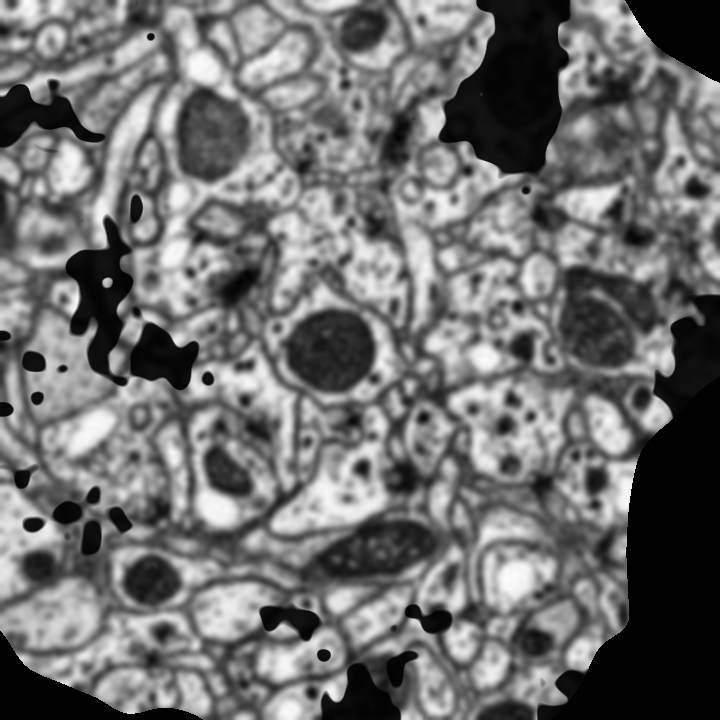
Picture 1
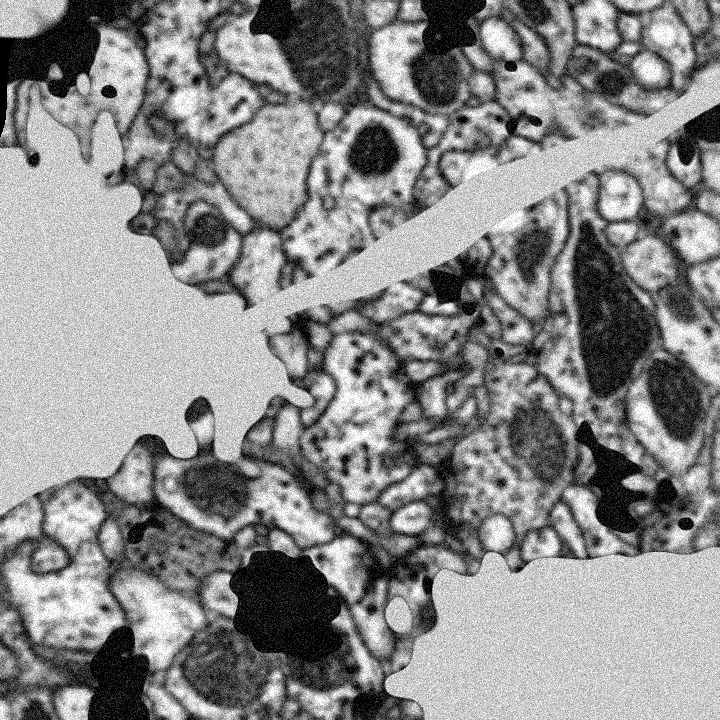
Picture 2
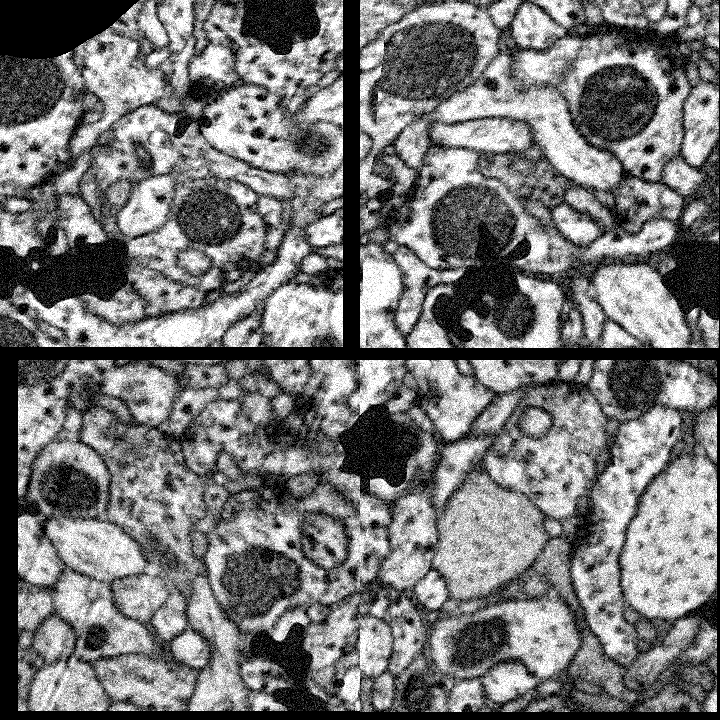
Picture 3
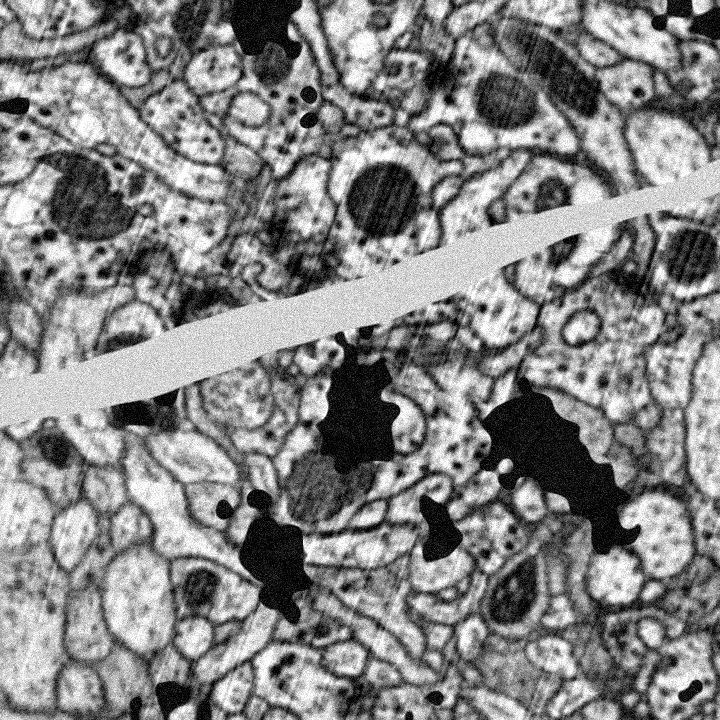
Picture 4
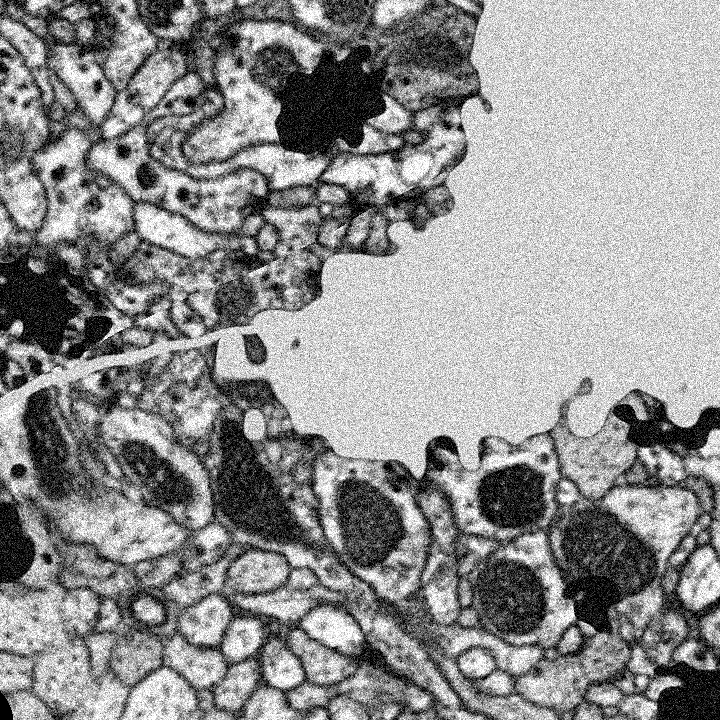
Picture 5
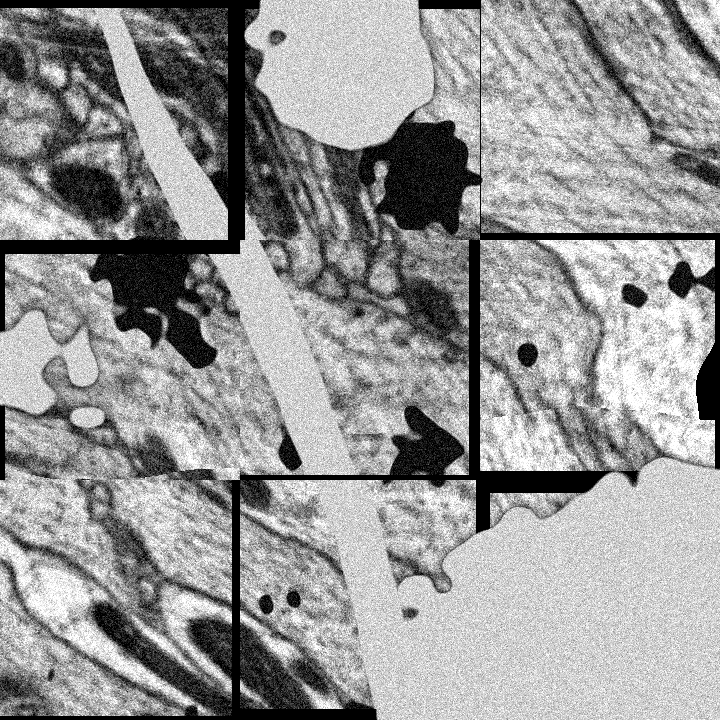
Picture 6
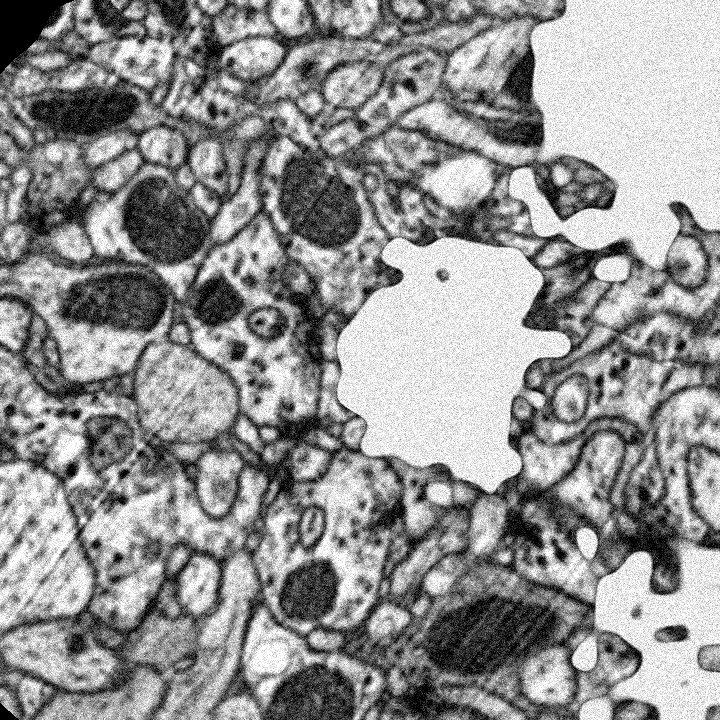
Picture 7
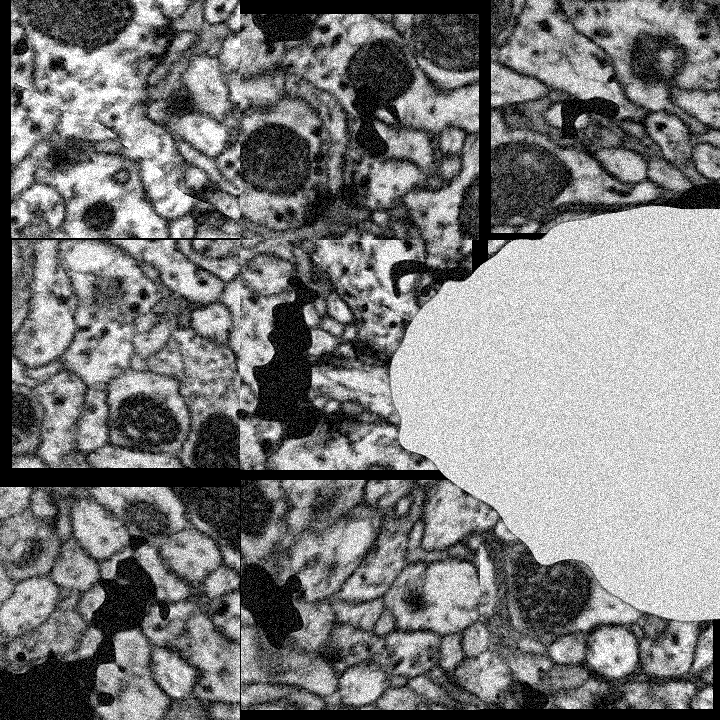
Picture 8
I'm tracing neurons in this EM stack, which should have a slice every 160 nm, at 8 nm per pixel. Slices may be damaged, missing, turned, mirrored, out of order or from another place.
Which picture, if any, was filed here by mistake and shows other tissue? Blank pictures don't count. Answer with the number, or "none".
6

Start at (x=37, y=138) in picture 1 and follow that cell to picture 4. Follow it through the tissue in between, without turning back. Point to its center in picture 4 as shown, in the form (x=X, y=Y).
(x=430, y=606)

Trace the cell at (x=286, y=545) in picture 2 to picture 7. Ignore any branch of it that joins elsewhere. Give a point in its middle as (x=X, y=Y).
(x=449, y=535)

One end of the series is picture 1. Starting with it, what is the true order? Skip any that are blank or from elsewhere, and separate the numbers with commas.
1, 4, 3, 8, 2, 5, 7

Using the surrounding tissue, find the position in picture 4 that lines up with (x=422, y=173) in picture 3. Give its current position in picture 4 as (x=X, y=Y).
(x=453, y=51)

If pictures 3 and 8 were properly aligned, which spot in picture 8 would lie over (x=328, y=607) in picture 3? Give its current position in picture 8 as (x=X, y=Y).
(x=394, y=516)

